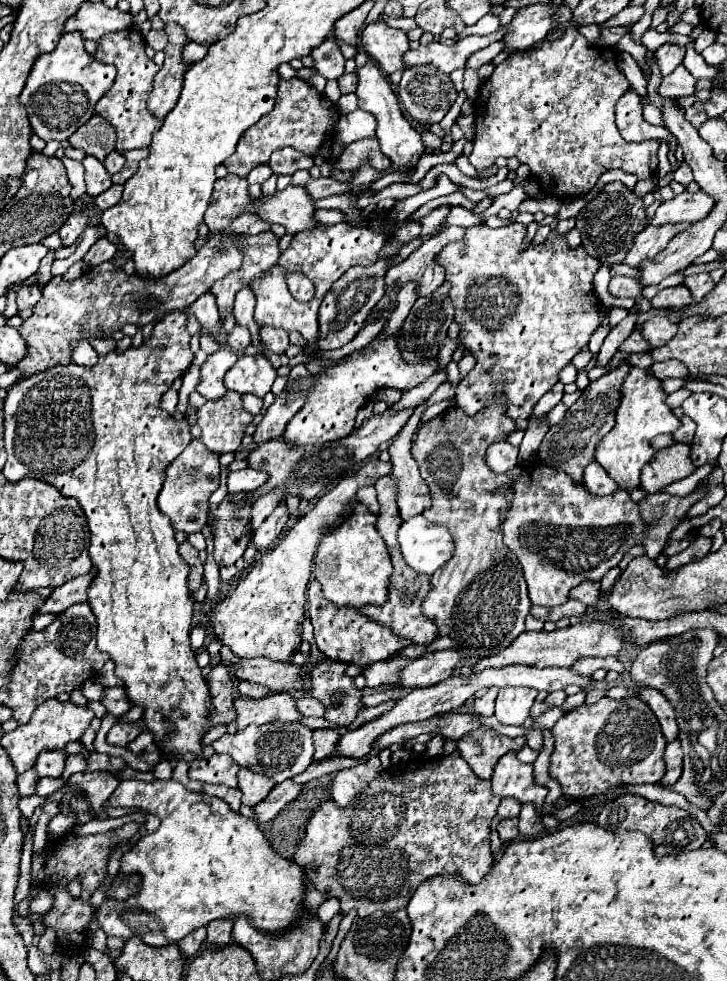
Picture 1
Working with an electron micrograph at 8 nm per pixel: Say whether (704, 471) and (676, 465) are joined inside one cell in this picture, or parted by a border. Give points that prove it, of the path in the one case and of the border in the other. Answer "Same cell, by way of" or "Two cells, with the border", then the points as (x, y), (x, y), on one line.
Two cells, with the border (662, 492), (661, 490), (670, 484), (683, 480), (693, 474), (698, 467)

